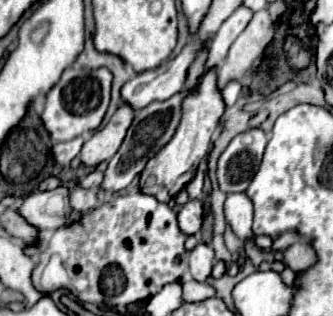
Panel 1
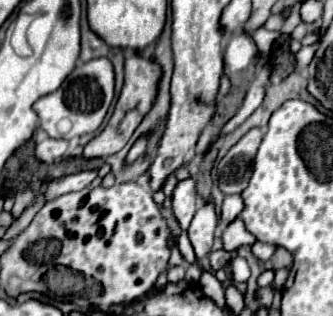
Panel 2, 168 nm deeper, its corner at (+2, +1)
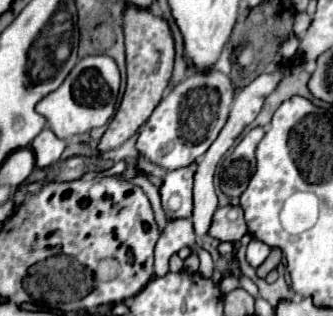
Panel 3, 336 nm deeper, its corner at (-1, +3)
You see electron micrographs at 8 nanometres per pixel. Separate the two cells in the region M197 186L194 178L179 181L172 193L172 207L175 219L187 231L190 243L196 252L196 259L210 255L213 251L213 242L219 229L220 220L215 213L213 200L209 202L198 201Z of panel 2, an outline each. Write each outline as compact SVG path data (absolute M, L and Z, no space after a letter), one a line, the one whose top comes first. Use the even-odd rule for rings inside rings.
M188 178L179 181L174 193L172 193L171 209L182 231L187 231L190 228L190 223L196 214L199 203L196 188L195 179Z
M213 200L200 201L194 219L190 223L190 228L187 229L187 236L190 238L198 261L206 255L209 256L210 252L213 251L213 242L217 235L217 231L214 232L216 225L219 229L220 220L215 213Z

